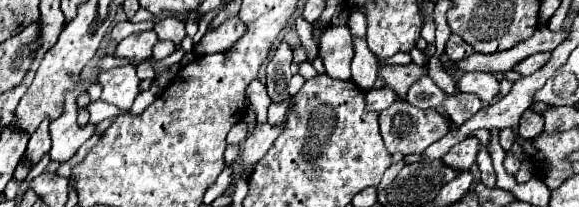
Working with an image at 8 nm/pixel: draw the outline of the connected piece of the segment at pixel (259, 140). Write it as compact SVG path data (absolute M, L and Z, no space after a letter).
M269 123L257 125L253 129L253 133L245 139L243 147L241 147L241 177L245 177L249 171L253 171L253 167L263 159L263 155L269 151L271 143L277 139L279 131L283 131L283 123L279 127L271 127Z

